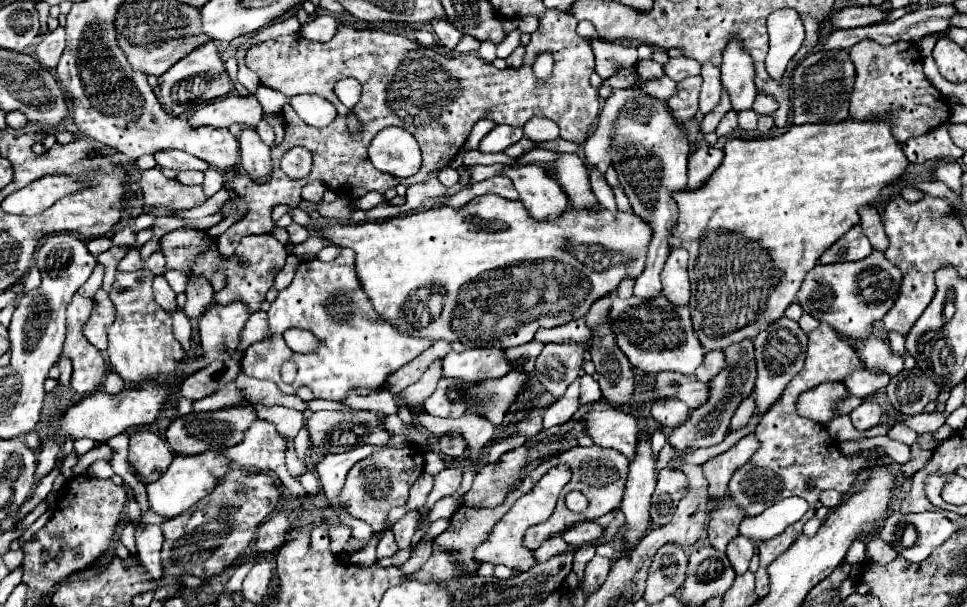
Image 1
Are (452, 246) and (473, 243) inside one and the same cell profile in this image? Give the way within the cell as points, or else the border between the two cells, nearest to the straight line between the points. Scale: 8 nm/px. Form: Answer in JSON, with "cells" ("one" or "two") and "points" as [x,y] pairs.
{"cells":"one","points":[[462,245]]}

